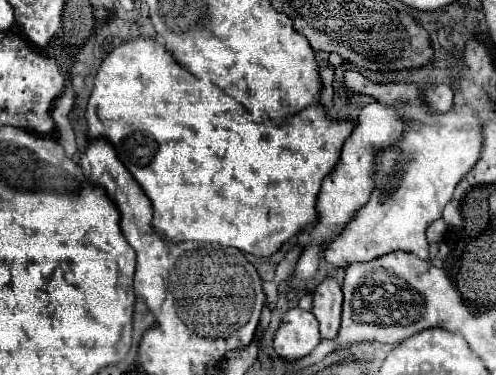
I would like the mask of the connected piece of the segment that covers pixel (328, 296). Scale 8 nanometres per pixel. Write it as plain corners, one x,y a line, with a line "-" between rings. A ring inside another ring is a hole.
323,279
313,291
313,315
319,321
321,339
333,339
341,323
341,285
337,279

